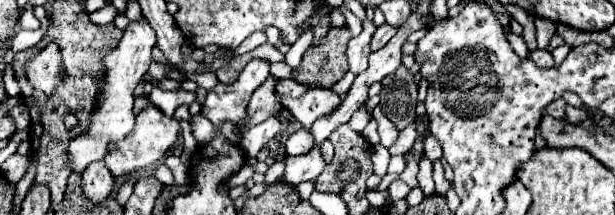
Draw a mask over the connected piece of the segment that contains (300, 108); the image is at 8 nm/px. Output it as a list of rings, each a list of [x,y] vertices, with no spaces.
[[[310,88],[300,98],[280,96],[280,104],[288,108],[304,128],[310,128],[314,120],[318,120],[324,114],[330,114],[332,108],[340,104],[340,96],[326,88]]]

